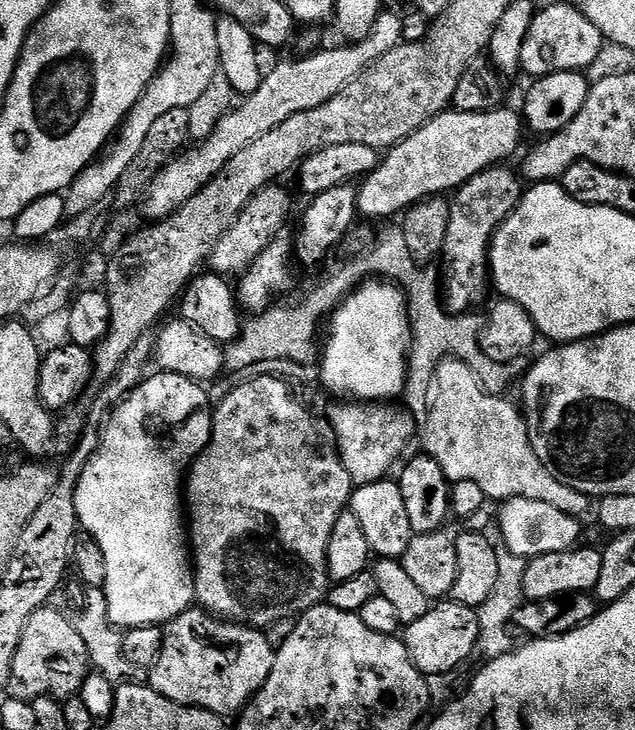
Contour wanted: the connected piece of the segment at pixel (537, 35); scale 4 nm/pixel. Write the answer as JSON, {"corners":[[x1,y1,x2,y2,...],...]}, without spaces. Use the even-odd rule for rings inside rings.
{"corners":[[567,2,552,4,535,13,530,22,530,30,526,34,526,42,522,42,521,69,529,72,532,78,558,74,559,72,579,72,588,67,600,56,600,51,606,48,604,35,574,6]]}

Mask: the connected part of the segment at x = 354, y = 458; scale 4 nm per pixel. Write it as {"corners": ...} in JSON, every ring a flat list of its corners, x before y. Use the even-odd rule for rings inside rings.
{"corners":[[336,402,336,405,333,406,332,409,328,412,328,424,332,427,332,432,336,435,336,441,334,441,334,447,340,457,340,461,342,462,342,466,346,468,346,474,350,474,350,478,352,479,353,485,359,486,362,484,369,484,370,482,378,482,379,480,385,479,389,475,388,472,392,468,392,463,395,462,396,459,399,458,400,455,404,452,404,447,408,444,408,439,412,436,412,423,414,423,414,417,411,411,405,410,403,407,400,408,392,408,396,406,389,406,384,402]]}

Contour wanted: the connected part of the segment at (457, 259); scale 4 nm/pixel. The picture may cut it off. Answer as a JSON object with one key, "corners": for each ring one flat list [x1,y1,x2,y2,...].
{"corners":[[493,166,486,168,481,172,474,174,461,188,455,189,454,195,450,200,450,226,446,226,446,242,444,243,444,250,442,253,442,265,444,264,444,272,442,268,442,303,449,312,453,314,468,314,473,310,476,310,476,307,484,300,484,295,487,294,488,288,490,292,490,261,488,258,488,250,492,247,492,236,495,234,496,229,499,228,500,223,507,218,512,211,516,209,518,202,524,197,526,188,522,183,521,177,516,176,514,173,508,169,508,166]]}

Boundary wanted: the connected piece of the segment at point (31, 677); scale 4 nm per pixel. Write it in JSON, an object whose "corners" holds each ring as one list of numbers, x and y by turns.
{"corners":[[45,606,34,614,30,614,30,618,22,630,17,653,14,654,7,695,14,700,27,700,29,702,43,696,50,696,54,700,64,702,79,693,88,675,90,675,90,661,86,642,82,642,82,637,79,636,73,621,69,617,64,617,62,613,55,612,52,606]]}

